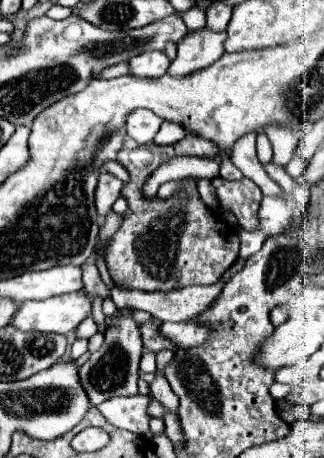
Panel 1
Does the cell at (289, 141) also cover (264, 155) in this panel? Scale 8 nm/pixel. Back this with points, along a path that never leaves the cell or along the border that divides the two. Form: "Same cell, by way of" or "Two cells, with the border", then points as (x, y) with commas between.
Two cells, with the border (262, 133), (268, 136), (268, 139), (272, 144), (272, 160)

